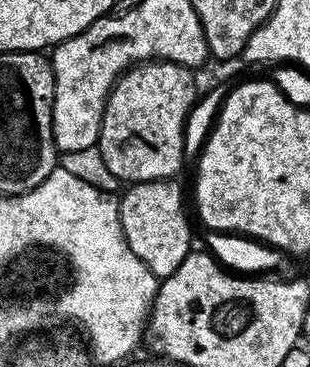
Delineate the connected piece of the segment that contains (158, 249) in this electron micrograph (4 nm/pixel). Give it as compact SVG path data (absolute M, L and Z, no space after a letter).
M177 181L136 182L118 202L118 215L128 248L140 256L140 260L159 280L172 276L180 264L192 253L190 246L190 222L182 207L182 190Z

